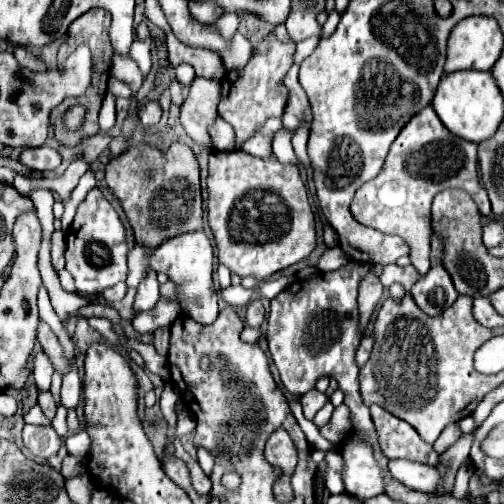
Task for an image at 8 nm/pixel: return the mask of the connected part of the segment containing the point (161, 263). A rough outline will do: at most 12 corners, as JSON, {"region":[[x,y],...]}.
{"region":[[202,230],[128,252],[126,284],[148,268],[176,284],[182,312],[218,316],[214,248]]}

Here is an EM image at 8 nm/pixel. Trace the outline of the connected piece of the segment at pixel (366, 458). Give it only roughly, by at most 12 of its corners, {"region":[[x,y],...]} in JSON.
{"region":[[358,434],[344,440],[346,492],[372,498],[384,480],[372,448]]}

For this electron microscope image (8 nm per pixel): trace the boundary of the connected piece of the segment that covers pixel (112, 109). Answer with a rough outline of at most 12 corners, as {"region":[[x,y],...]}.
{"region":[[108,92],[100,108],[100,130],[116,122],[114,94]]}

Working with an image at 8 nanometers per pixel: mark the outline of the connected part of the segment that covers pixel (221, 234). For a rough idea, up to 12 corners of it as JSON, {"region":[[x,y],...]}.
{"region":[[210,152],[220,264],[266,280],[308,258],[294,164]]}

